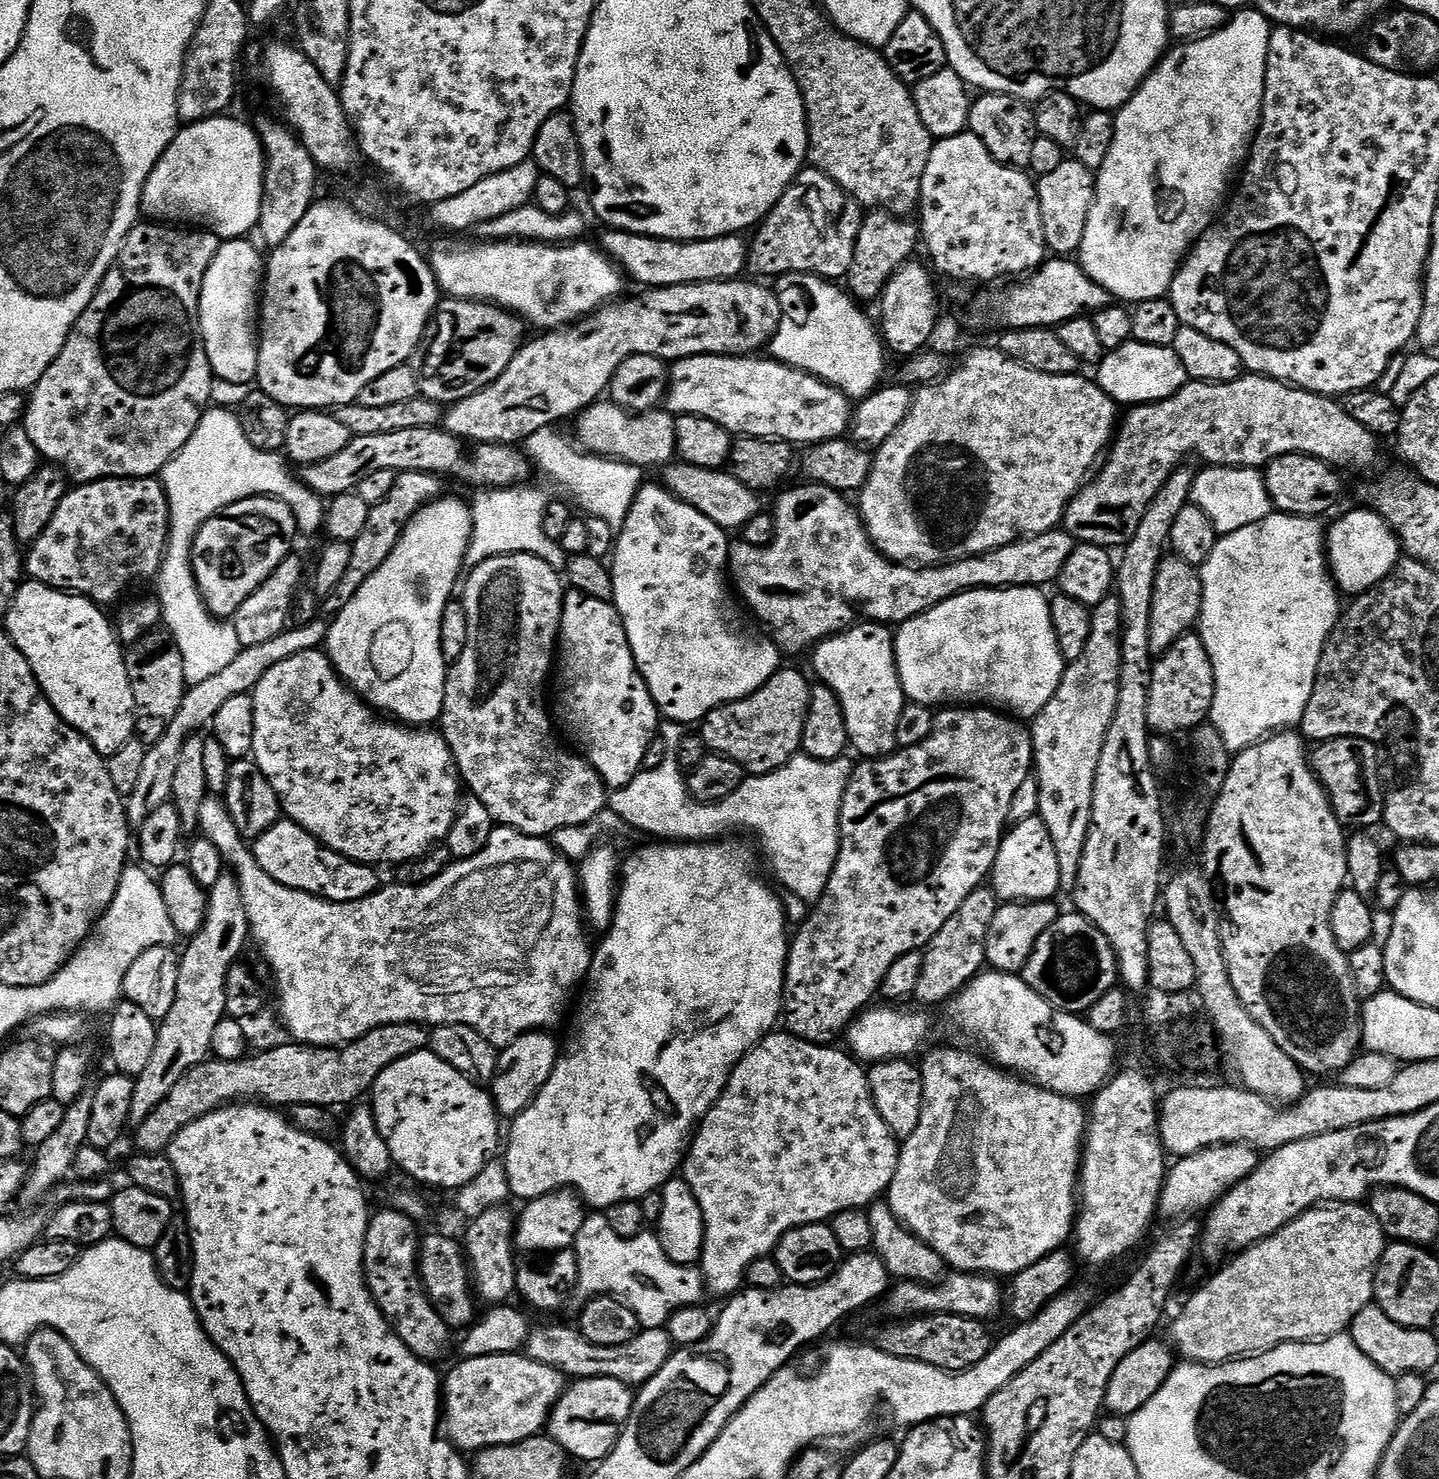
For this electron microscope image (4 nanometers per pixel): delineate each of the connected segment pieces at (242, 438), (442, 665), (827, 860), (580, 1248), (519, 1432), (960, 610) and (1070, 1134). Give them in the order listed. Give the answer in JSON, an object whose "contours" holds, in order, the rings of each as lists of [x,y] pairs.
{"contours":[[[[212,406],[205,411],[203,418],[198,422],[190,442],[182,446],[180,453],[163,470],[162,483],[164,493],[168,496],[168,545],[164,549],[164,561],[160,563],[160,571],[154,577],[154,585],[156,584],[154,596],[160,602],[163,627],[182,654],[185,685],[206,682],[206,678],[211,678],[230,662],[234,662],[234,658],[238,658],[241,650],[238,634],[234,634],[231,623],[209,612],[196,586],[196,576],[192,573],[192,546],[201,526],[210,517],[221,515],[231,504],[250,500],[253,496],[266,496],[269,500],[280,500],[290,509],[296,519],[296,527],[301,533],[305,532],[306,535],[312,536],[316,531],[319,533],[323,527],[325,501],[316,492],[311,492],[297,477],[295,480],[288,473],[287,467],[289,468],[289,465],[283,455],[263,452],[250,446],[246,434],[242,434],[240,418],[235,411]]],[[[460,500],[432,501],[412,515],[390,558],[362,582],[354,598],[329,623],[326,655],[341,680],[377,713],[387,714],[405,726],[432,726],[444,713],[449,665],[442,654],[442,614],[453,599],[452,591],[457,591],[460,568],[465,567],[464,555],[471,540],[471,507]]],[[[797,754],[787,760],[778,770],[765,776],[749,775],[726,798],[709,804],[700,804],[688,793],[687,779],[674,758],[661,762],[657,768],[645,767],[636,773],[626,786],[615,789],[607,797],[607,807],[629,828],[645,832],[648,838],[660,842],[679,842],[682,844],[702,844],[716,842],[727,832],[753,832],[760,848],[764,851],[764,860],[776,880],[788,892],[793,892],[800,900],[815,902],[819,900],[828,885],[828,876],[840,852],[840,806],[848,779],[852,777],[853,761],[848,758],[838,760],[815,760],[803,754]]],[[[588,1214],[574,1247],[578,1258],[577,1289],[588,1298],[615,1296],[622,1300],[634,1310],[641,1329],[664,1328],[677,1310],[699,1305],[700,1299],[705,1299],[699,1267],[670,1262],[655,1231],[645,1230],[634,1238],[618,1238],[603,1214]]],[[[524,1354],[461,1359],[461,1364],[442,1380],[442,1428],[461,1453],[506,1446],[541,1435],[548,1415],[566,1387],[566,1377]]],[[[1036,586],[974,588],[943,600],[913,620],[905,620],[894,632],[896,670],[905,697],[925,706],[987,706],[1035,718],[1058,690],[1066,667],[1050,622],[1049,597],[1040,592]]],[[[936,1048],[925,1058],[924,1064],[919,1065],[922,1082],[920,1121],[914,1134],[910,1134],[900,1144],[900,1157],[886,1193],[886,1202],[896,1219],[913,1236],[934,1249],[949,1269],[957,1272],[979,1272],[993,1278],[1011,1278],[1026,1270],[1026,1266],[1034,1266],[1034,1262],[1038,1262],[1046,1254],[1063,1249],[1064,1239],[1067,1236],[1069,1239],[1073,1233],[1074,1219],[1078,1211],[1078,1163],[1082,1155],[1086,1108],[1085,1105],[1084,1108],[1080,1105],[1083,1103],[1079,1099],[1039,1088],[1019,1075],[1009,1074],[981,1056],[975,1056],[964,1048]]]]}

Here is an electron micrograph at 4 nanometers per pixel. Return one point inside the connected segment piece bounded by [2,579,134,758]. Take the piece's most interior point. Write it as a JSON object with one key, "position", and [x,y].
{"position":[71,651]}

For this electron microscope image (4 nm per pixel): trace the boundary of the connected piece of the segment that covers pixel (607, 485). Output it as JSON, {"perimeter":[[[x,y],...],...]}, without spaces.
{"perimeter":[[[555,427],[543,428],[535,432],[526,442],[526,455],[540,472],[545,472],[556,484],[561,484],[576,499],[575,507],[589,517],[608,522],[611,528],[618,530],[630,512],[634,498],[645,483],[645,473],[638,466],[624,460],[609,460],[606,456],[594,456],[581,450],[571,439],[556,433]]]}

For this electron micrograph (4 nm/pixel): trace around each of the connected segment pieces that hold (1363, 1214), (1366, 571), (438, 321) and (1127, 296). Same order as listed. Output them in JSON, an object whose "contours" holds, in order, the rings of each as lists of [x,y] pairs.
{"contours":[[[[1333,1202],[1327,1206],[1317,1206],[1308,1209],[1298,1218],[1291,1220],[1282,1230],[1278,1230],[1265,1240],[1260,1240],[1250,1248],[1245,1248],[1225,1266],[1221,1272],[1216,1272],[1188,1301],[1184,1304],[1184,1309],[1176,1316],[1176,1321],[1172,1324],[1172,1340],[1170,1344],[1177,1353],[1180,1352],[1185,1361],[1194,1364],[1226,1364],[1230,1360],[1243,1358],[1249,1354],[1259,1354],[1268,1351],[1269,1348],[1278,1344],[1303,1344],[1313,1340],[1325,1340],[1328,1336],[1339,1336],[1351,1325],[1353,1317],[1357,1316],[1363,1308],[1369,1307],[1373,1303],[1374,1293],[1372,1282],[1374,1279],[1374,1269],[1380,1254],[1386,1247],[1386,1237],[1382,1226],[1374,1218],[1374,1214],[1363,1203],[1342,1204]]],[[[1363,510],[1364,512],[1348,512],[1333,522],[1332,528],[1326,532],[1326,564],[1330,569],[1332,579],[1341,593],[1359,594],[1370,590],[1382,578],[1386,578],[1394,570],[1394,566],[1402,559],[1402,549],[1395,533],[1388,524],[1376,512]]],[[[441,299],[432,313],[415,361],[420,395],[441,406],[478,394],[504,373],[525,339],[519,316],[489,302]]],[[[1249,6],[1239,9],[1228,23],[1214,34],[1204,36],[1200,40],[1180,42],[1169,47],[1160,63],[1156,65],[1156,69],[1149,74],[1148,79],[1115,113],[1114,142],[1110,146],[1110,154],[1106,154],[1106,162],[1102,162],[1102,166],[1095,173],[1096,193],[1094,202],[1090,206],[1090,218],[1086,218],[1086,232],[1082,234],[1078,263],[1095,284],[1102,286],[1117,301],[1139,302],[1167,297],[1172,287],[1172,280],[1176,276],[1177,270],[1180,269],[1184,257],[1192,251],[1193,244],[1203,236],[1206,229],[1212,227],[1217,219],[1218,209],[1225,203],[1230,192],[1230,185],[1233,183],[1238,169],[1245,163],[1250,151],[1250,141],[1255,137],[1256,129],[1260,126],[1264,83],[1266,82],[1268,39],[1272,37],[1273,27],[1272,21],[1267,20],[1255,6]]]]}

